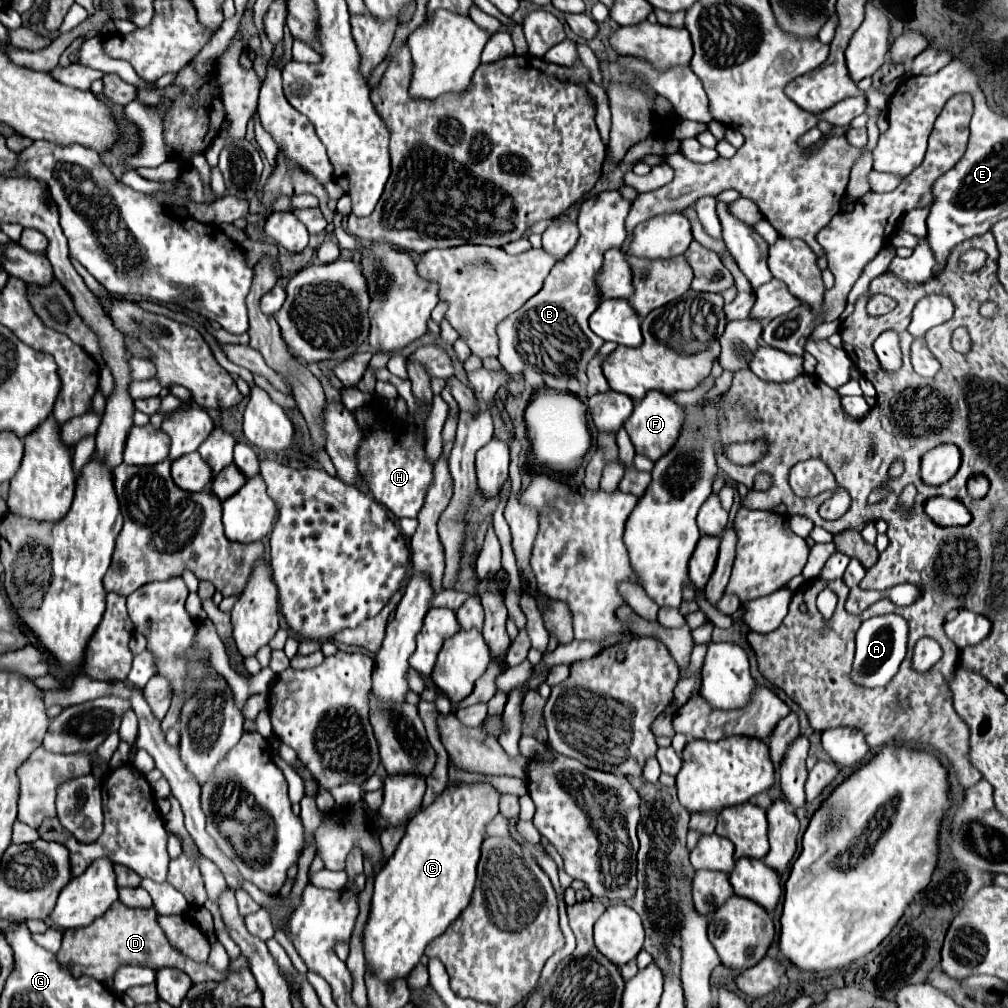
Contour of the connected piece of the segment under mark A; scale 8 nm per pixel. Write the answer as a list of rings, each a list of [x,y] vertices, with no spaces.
[[[896,614],[876,616],[866,620],[856,636],[856,656],[852,662],[852,682],[856,686],[886,686],[900,668],[900,662],[906,656],[906,642],[908,642],[908,624],[904,618]]]

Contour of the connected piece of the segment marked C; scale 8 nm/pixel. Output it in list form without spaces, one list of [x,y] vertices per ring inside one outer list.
[[[488,782],[450,784],[450,788],[438,794],[428,808],[418,812],[408,822],[406,834],[400,840],[396,852],[374,878],[372,908],[364,928],[364,956],[380,980],[392,982],[394,978],[406,978],[410,970],[420,962],[428,942],[444,934],[446,928],[468,906],[476,882],[480,846],[486,838],[486,826],[498,814],[500,796],[502,794]]]

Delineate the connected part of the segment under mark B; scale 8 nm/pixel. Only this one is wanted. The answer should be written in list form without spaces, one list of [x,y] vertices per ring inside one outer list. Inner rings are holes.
[[[618,190],[600,192],[598,196],[590,196],[582,202],[578,210],[580,238],[572,254],[556,262],[544,282],[544,288],[498,326],[498,360],[510,374],[520,374],[526,366],[522,348],[544,348],[544,358],[548,358],[550,372],[558,372],[560,366],[566,364],[566,370],[562,368],[562,372],[566,372],[566,382],[572,378],[576,378],[578,382],[586,382],[586,366],[604,344],[604,340],[588,328],[588,318],[600,302],[594,276],[602,268],[604,252],[610,248],[618,248],[618,244],[626,240],[624,220],[628,212],[630,200],[622,198]]]

